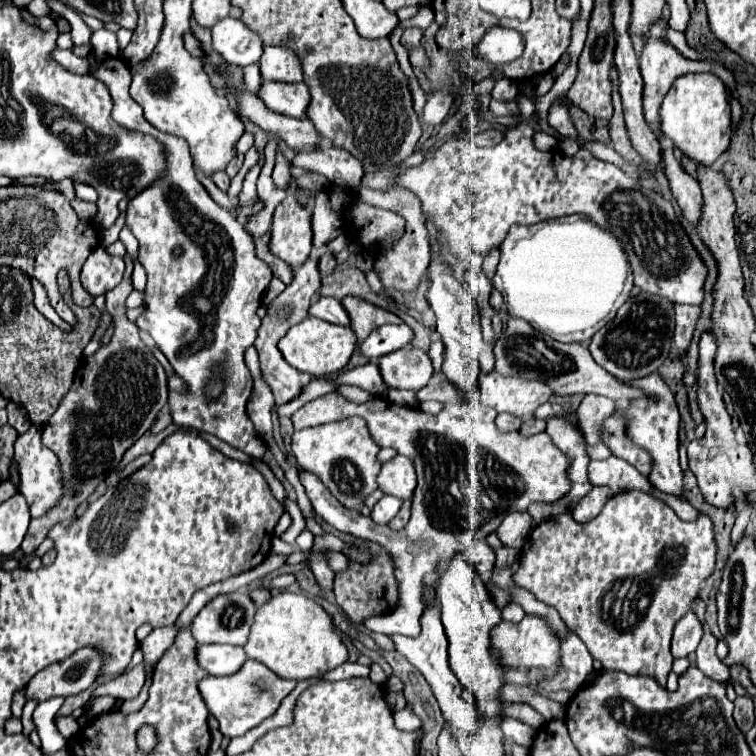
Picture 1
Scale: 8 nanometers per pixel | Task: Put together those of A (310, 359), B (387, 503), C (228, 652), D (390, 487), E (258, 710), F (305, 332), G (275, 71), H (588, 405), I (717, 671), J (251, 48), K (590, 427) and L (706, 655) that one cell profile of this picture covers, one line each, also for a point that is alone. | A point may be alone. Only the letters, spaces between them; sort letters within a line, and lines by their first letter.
A F
B
C
D
E
G
H K
I L
J

